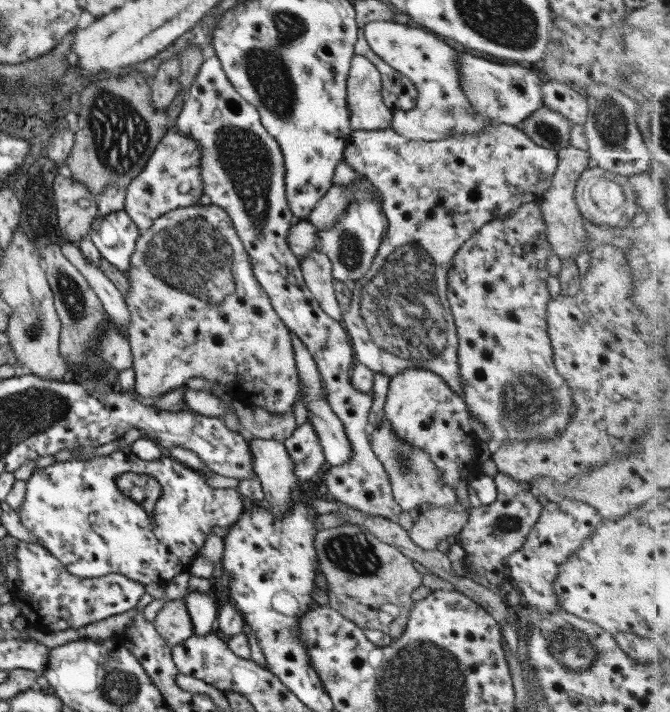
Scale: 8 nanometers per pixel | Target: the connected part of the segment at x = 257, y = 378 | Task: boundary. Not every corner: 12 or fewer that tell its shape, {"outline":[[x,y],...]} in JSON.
{"outline":[[224,208],[140,229],[135,390],[286,414],[289,328]]}

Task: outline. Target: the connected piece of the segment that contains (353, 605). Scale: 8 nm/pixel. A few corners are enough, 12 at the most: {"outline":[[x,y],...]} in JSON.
{"outline":[[352,523],[316,532],[329,606],[402,636],[423,575]]}

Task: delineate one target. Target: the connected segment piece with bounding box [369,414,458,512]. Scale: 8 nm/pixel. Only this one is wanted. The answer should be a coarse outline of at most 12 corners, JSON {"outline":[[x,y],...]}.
{"outline":[[386,414],[372,451],[403,511],[454,507],[432,460],[400,441]]}

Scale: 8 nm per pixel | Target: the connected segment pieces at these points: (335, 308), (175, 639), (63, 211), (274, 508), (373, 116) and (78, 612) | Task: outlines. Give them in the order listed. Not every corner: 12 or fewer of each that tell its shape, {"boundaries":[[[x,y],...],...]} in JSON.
{"boundaries":[[[314,250],[299,262],[322,310],[342,321],[330,257]],[[184,599],[166,602],[153,624],[170,647],[194,632]],[[60,175],[53,194],[61,233],[79,243],[98,217],[98,197]],[[249,438],[260,506],[285,514],[297,479],[283,443]],[[352,57],[346,91],[352,131],[386,129],[393,110],[381,74]],[[18,541],[28,627],[80,628],[134,609],[144,584],[78,577],[40,544]]]}

